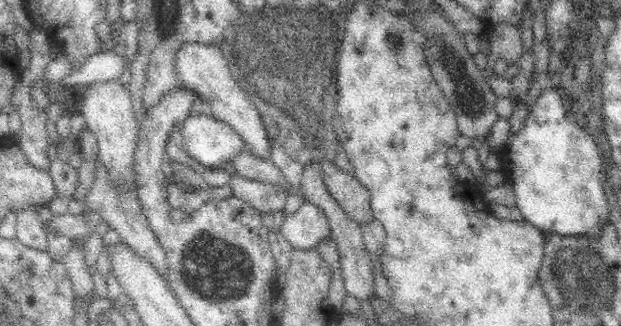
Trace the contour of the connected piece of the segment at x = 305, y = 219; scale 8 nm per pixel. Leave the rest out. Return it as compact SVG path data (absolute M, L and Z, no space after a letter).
M304 202L297 212L286 217L279 232L293 249L314 249L314 246L325 240L331 232L326 214L311 203Z

